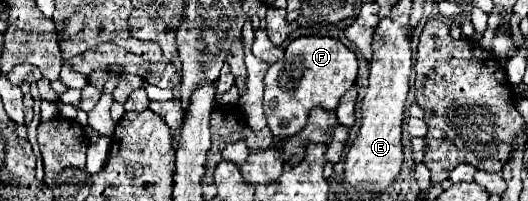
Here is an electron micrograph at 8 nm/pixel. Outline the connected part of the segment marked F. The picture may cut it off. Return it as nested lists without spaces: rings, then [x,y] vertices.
[[[301,35],[293,39],[285,57],[273,63],[265,75],[265,115],[271,133],[277,135],[295,135],[305,127],[309,111],[321,105],[327,111],[335,111],[339,99],[349,91],[357,79],[357,57],[355,53],[333,37],[315,37]]]

